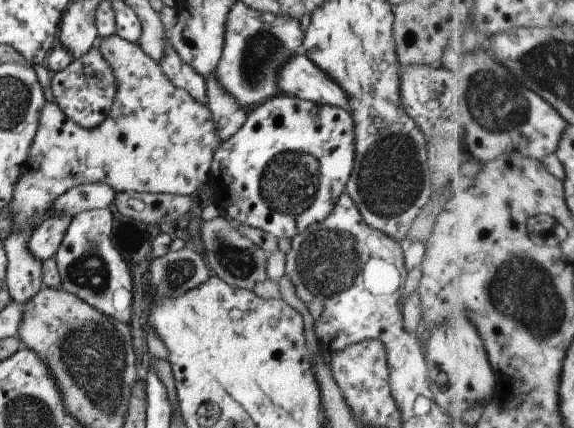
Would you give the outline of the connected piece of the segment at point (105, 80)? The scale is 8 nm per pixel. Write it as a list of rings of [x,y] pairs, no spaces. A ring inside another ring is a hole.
[[[97,43],[83,57],[74,59],[65,69],[58,71],[51,81],[51,93],[54,102],[61,111],[81,127],[91,128],[101,125],[109,115],[118,85],[113,77],[113,69],[107,67],[107,61],[101,57]]]

